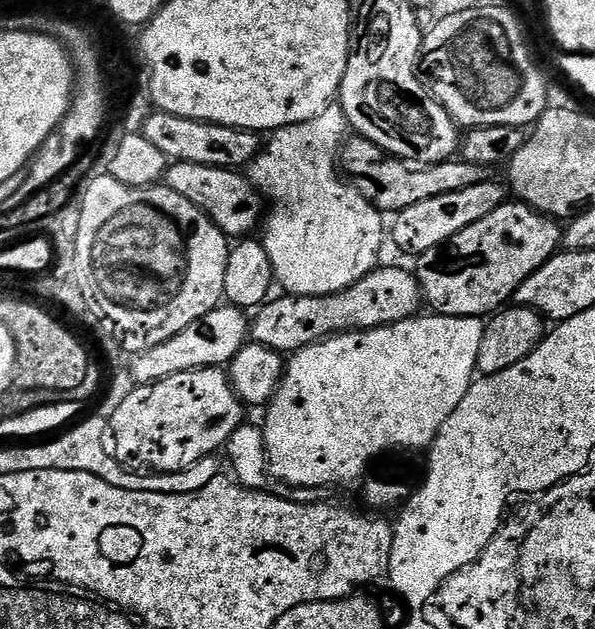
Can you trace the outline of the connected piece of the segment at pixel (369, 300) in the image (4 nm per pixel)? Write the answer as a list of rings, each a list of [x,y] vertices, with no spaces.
[[[386,264],[376,266],[361,280],[357,280],[357,284],[336,294],[301,296],[284,293],[282,297],[275,296],[264,302],[254,311],[255,318],[253,314],[249,322],[250,341],[276,350],[282,356],[295,354],[298,350],[304,350],[305,347],[315,342],[322,342],[332,334],[346,334],[356,330],[376,330],[382,326],[392,326],[401,320],[409,320],[420,313],[419,305],[422,307],[425,302],[423,289],[410,269],[402,270],[399,266],[386,266]]]

